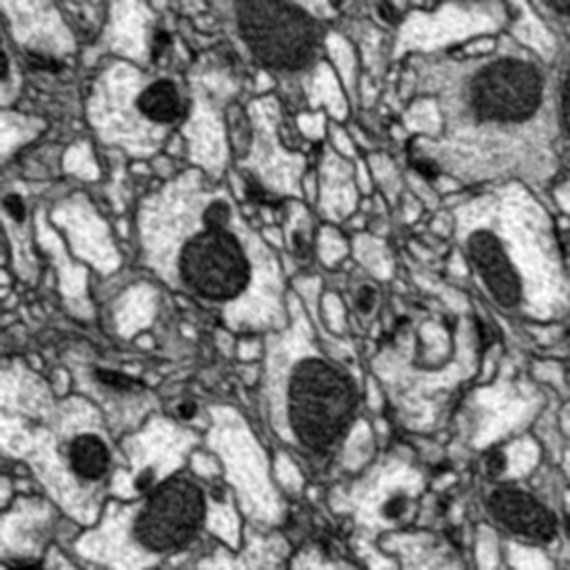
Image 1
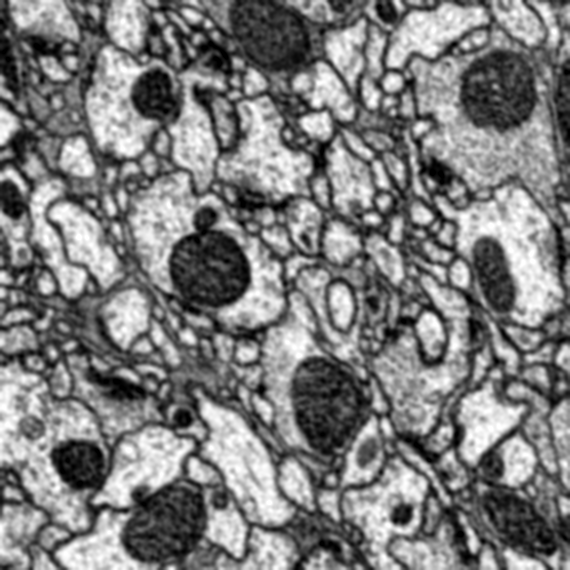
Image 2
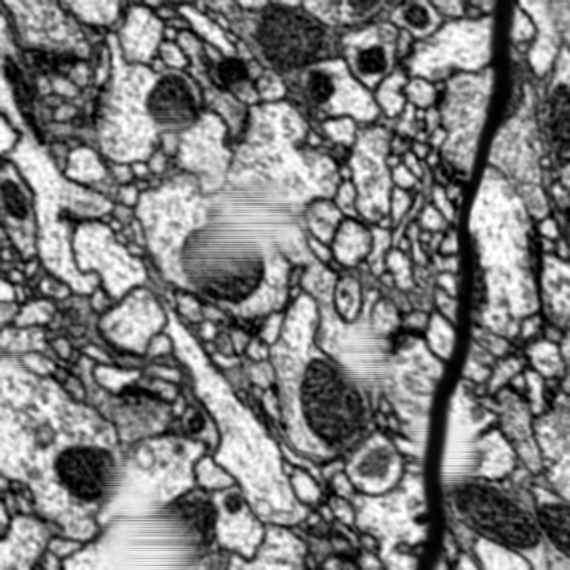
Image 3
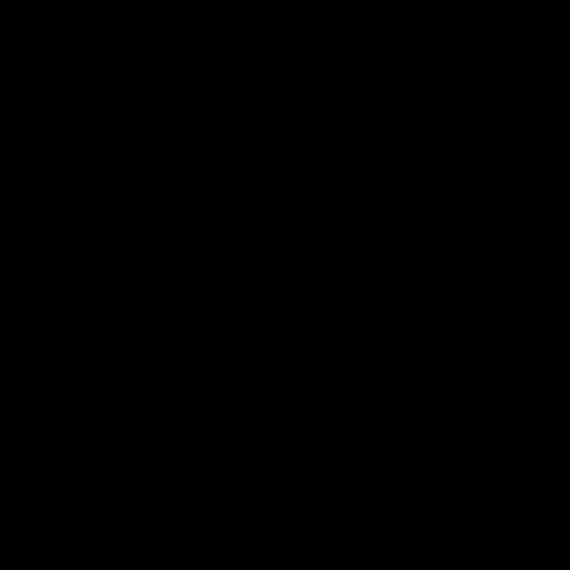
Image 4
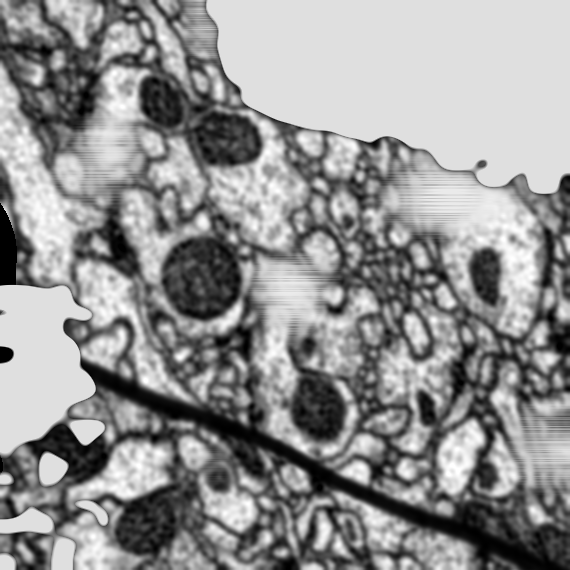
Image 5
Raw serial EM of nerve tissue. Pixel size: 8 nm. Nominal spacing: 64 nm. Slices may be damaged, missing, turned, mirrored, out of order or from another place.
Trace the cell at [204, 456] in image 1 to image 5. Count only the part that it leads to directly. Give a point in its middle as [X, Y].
[192, 454]

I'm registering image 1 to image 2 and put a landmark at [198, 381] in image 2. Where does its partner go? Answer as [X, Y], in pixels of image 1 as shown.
[198, 377]

